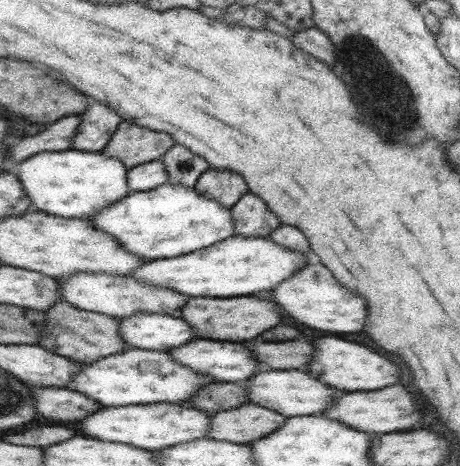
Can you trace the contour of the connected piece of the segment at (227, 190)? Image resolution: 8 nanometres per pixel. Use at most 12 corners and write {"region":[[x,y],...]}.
{"region":[[212,168],[194,189],[231,208],[245,194],[241,175]]}

